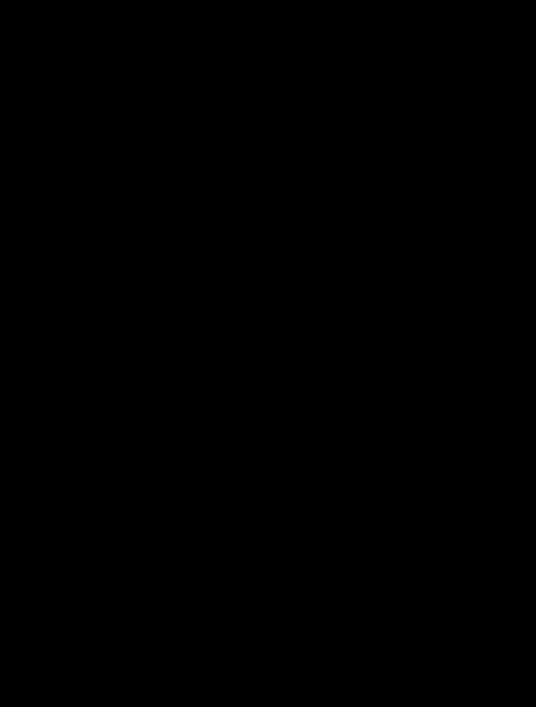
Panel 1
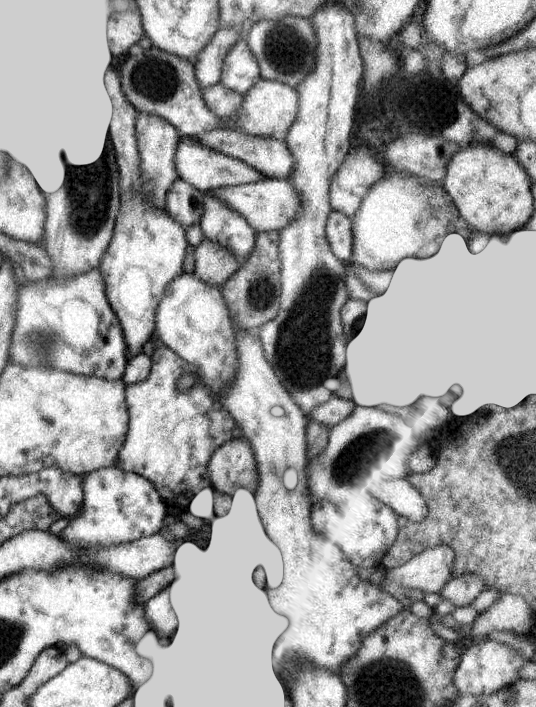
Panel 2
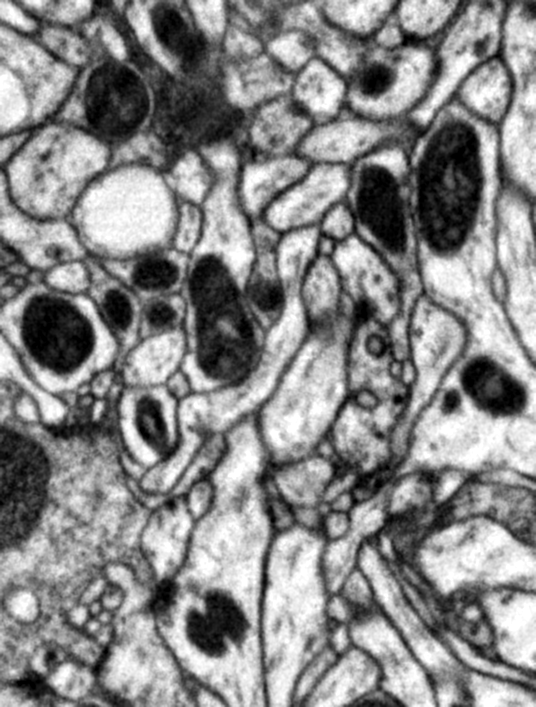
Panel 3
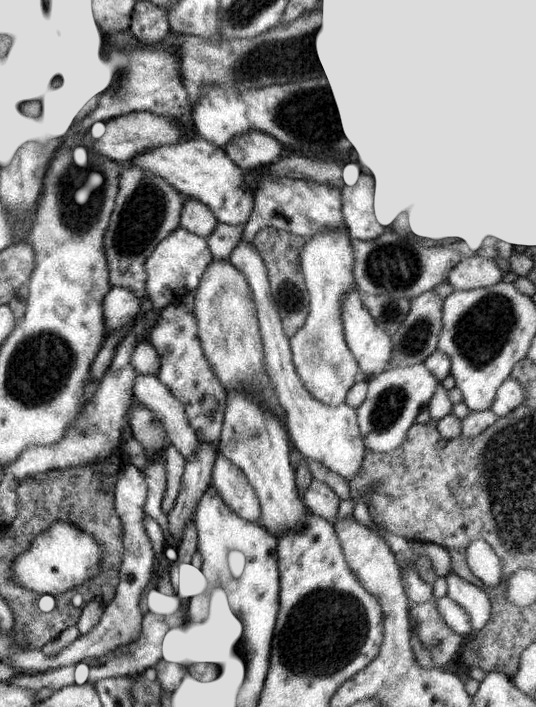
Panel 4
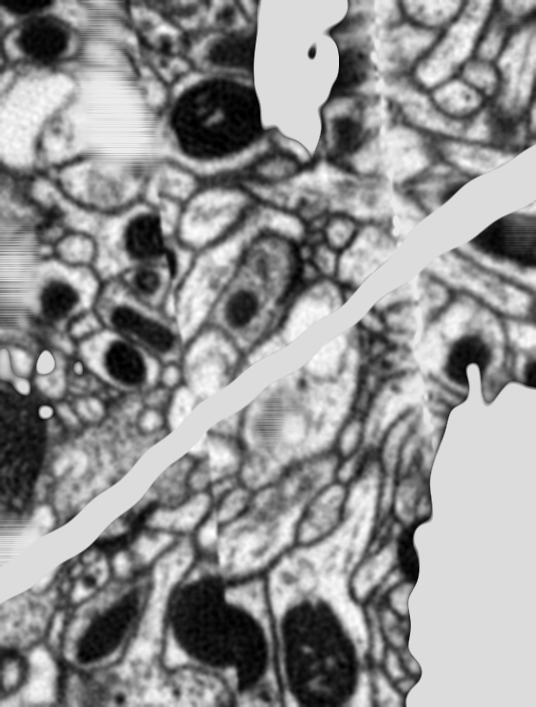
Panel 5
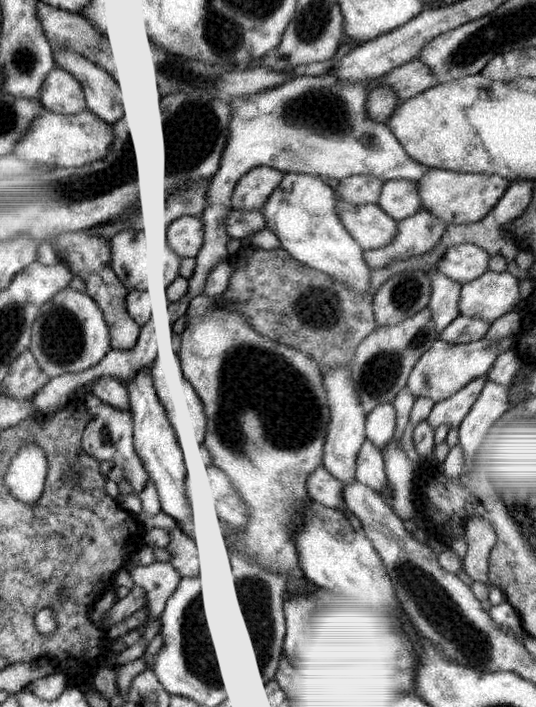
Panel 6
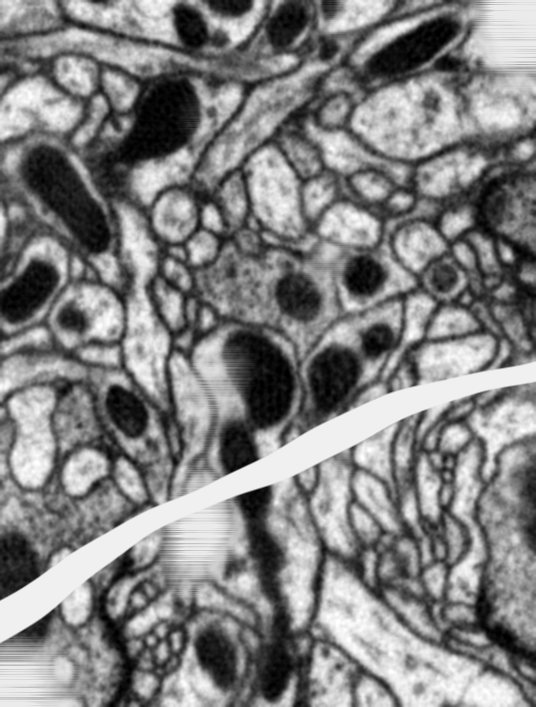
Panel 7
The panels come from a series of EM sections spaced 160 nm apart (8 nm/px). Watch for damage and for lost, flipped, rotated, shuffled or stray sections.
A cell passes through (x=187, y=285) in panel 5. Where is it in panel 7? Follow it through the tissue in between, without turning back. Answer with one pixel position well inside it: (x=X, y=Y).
(x=274, y=192)

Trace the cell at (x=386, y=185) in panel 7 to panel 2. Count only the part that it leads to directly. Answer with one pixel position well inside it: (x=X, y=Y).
(x=338, y=230)

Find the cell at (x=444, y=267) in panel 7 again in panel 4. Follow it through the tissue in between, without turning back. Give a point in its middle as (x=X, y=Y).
(x=488, y=331)

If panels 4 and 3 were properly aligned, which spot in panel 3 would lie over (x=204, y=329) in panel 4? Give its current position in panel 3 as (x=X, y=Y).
(x=346, y=342)

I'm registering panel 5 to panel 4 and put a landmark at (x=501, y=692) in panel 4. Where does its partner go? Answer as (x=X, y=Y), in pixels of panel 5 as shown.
(x=37, y=703)

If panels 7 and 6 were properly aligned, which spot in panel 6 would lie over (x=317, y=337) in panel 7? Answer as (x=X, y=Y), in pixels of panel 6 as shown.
(x=348, y=354)

